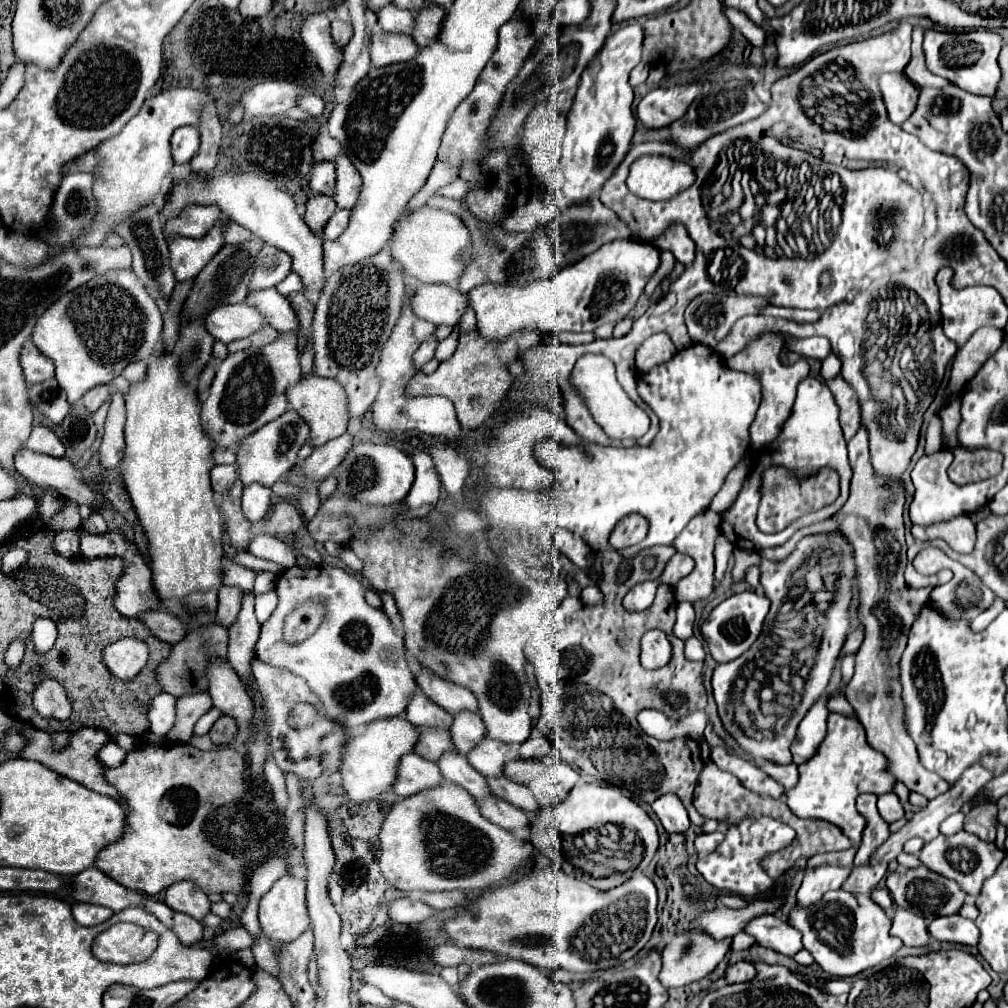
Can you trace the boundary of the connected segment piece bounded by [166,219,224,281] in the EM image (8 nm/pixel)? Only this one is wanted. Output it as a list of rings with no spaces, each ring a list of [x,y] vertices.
[[[222,219],[210,229],[206,237],[190,239],[190,237],[166,237],[168,251],[170,251],[170,261],[174,267],[174,275],[178,281],[188,281],[194,279],[200,269],[220,251],[224,245],[222,239]]]

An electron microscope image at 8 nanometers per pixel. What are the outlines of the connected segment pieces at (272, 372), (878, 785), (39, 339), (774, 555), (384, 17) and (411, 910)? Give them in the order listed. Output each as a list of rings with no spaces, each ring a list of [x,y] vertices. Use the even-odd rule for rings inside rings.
[[[294,331],[278,335],[276,341],[264,347],[250,347],[228,355],[220,363],[202,403],[204,431],[208,431],[214,443],[234,449],[238,439],[254,433],[258,427],[270,423],[288,409],[286,389],[296,385],[300,377],[298,333]]]
[[[830,715],[828,719],[828,735],[814,753],[812,759],[798,765],[800,781],[794,789],[788,791],[786,803],[796,817],[802,819],[822,819],[842,829],[842,833],[858,845],[862,839],[862,815],[856,809],[856,797],[860,793],[876,793],[882,795],[894,789],[896,777],[886,771],[886,757],[874,751],[866,743],[866,733],[858,719],[850,719],[844,715]]]
[[[108,271],[106,275],[94,277],[90,283],[64,293],[58,301],[54,301],[42,317],[38,317],[32,341],[34,345],[54,361],[56,367],[56,379],[60,387],[68,395],[68,403],[76,403],[90,387],[110,383],[116,375],[122,373],[122,369],[136,359],[148,359],[152,351],[158,347],[162,333],[162,315],[156,305],[156,301],[148,295],[144,285],[138,281],[138,277],[128,271]]]
[[[792,535],[784,545],[780,545],[780,547],[772,547],[772,549],[762,549],[760,551],[760,557],[762,559],[768,559],[768,561],[778,561],[778,559],[784,559],[792,549],[794,549],[794,545],[798,543],[798,539],[802,539],[804,535]]]
[[[386,5],[382,11],[378,11],[378,23],[386,33],[404,33],[412,35],[414,29],[414,15],[410,11],[402,11],[398,7]]]
[[[404,897],[404,899],[392,901],[388,913],[390,913],[390,919],[396,923],[420,923],[420,921],[432,917],[436,911],[422,901],[412,901],[412,899]]]

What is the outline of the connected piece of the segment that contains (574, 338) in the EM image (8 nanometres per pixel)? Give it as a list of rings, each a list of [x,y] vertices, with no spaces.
[[[560,333],[560,335],[556,335],[556,339],[572,343],[572,345],[580,345],[580,343],[590,343],[596,337],[594,337],[594,333]]]

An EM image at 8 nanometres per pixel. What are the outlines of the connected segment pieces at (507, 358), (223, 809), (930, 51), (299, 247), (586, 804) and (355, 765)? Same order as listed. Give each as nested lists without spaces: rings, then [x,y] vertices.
[[[468,331],[458,339],[458,349],[454,355],[438,365],[438,369],[432,375],[424,375],[418,371],[408,387],[406,395],[444,395],[448,397],[456,411],[458,411],[458,421],[464,431],[478,429],[492,417],[492,413],[502,405],[502,399],[506,397],[508,389],[512,387],[514,377],[508,371],[508,365],[520,357],[522,351],[540,345],[542,337],[536,331],[518,331],[518,335],[510,335],[506,341],[484,341],[478,331]]]
[[[188,743],[136,747],[136,751],[128,753],[122,767],[106,769],[106,779],[126,799],[128,827],[124,837],[108,845],[94,865],[120,885],[144,895],[156,895],[182,879],[198,883],[204,893],[240,895],[246,887],[248,869],[270,859],[286,839],[282,815],[268,795],[264,797],[262,791],[246,785],[244,771],[246,757],[230,749],[200,751]]]
[[[926,29],[924,31],[924,53],[926,65],[932,73],[948,79],[950,83],[958,85],[960,89],[974,93],[974,95],[988,95],[994,97],[998,83],[1000,83],[1000,67],[998,67],[998,53],[1000,53],[1000,35],[994,31],[938,31]]]
[[[236,171],[236,173],[222,173],[222,175],[200,175],[200,173],[188,173],[182,181],[174,183],[170,195],[160,203],[158,213],[160,219],[172,219],[176,217],[184,207],[192,203],[212,203],[226,213],[232,221],[238,225],[250,229],[256,237],[266,241],[268,245],[274,245],[288,255],[292,255],[292,271],[296,271],[304,285],[306,291],[312,295],[318,295],[324,283],[324,273],[322,273],[322,239],[308,231],[306,223],[300,219],[296,213],[294,199],[280,191],[272,181],[264,179],[258,173],[246,173],[246,171]]]
[[[578,783],[572,789],[570,797],[564,801],[564,809],[562,809],[562,805],[558,805],[558,807],[550,807],[550,809],[540,809],[536,813],[536,819],[530,825],[530,831],[532,831],[530,843],[538,851],[542,851],[552,863],[558,863],[558,857],[554,855],[554,847],[562,847],[562,841],[566,835],[578,835],[582,831],[598,829],[608,823],[620,825],[620,827],[632,827],[638,831],[638,839],[642,841],[644,855],[646,855],[640,865],[640,869],[644,869],[652,861],[654,853],[658,851],[658,839],[660,839],[658,829],[656,829],[656,823],[650,819],[650,815],[636,801],[626,797],[618,787],[600,787],[594,783]]]
[[[398,717],[374,721],[366,727],[366,731],[362,735],[352,737],[350,743],[346,743],[346,755],[340,765],[340,773],[344,779],[342,785],[344,785],[348,799],[368,801],[368,799],[374,799],[374,797],[386,793],[398,777],[400,757],[414,751],[418,737],[420,737],[420,729],[414,727],[410,721],[398,719]]]

